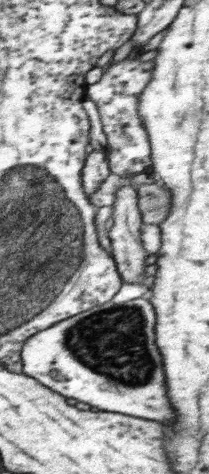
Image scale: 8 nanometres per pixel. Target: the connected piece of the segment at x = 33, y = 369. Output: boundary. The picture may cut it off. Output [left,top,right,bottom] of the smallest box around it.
[20,297,172,424]

